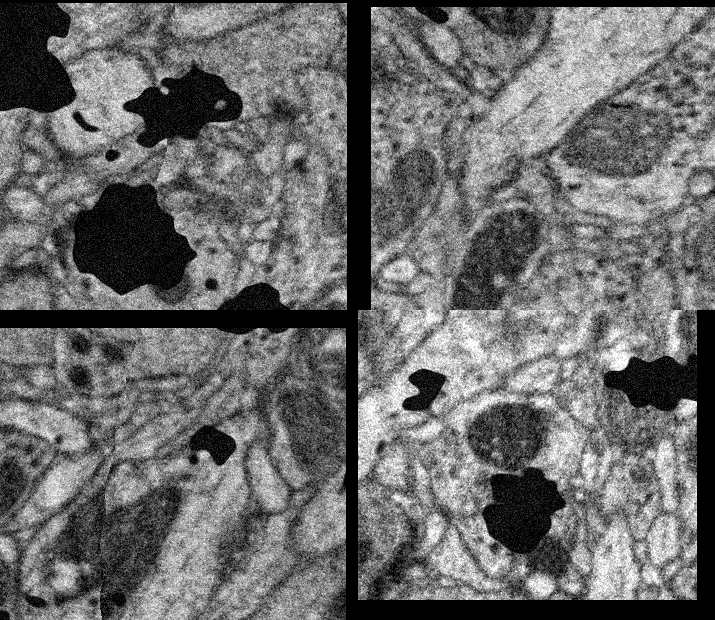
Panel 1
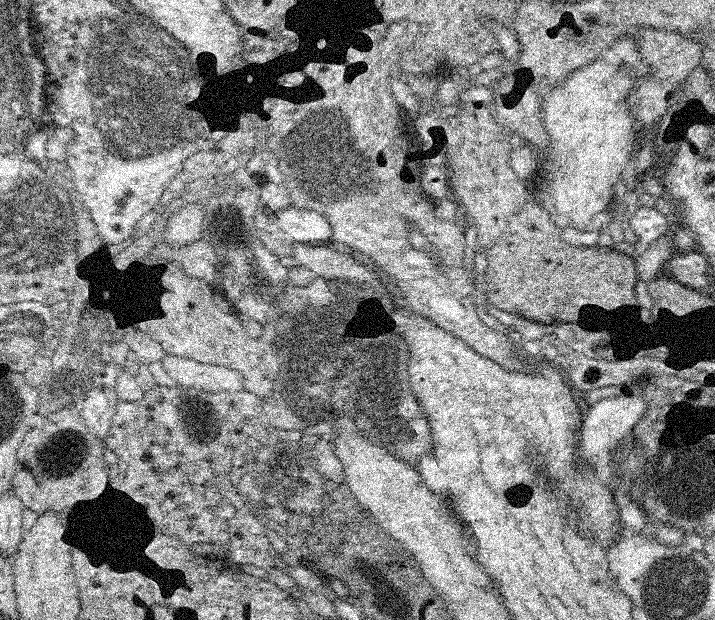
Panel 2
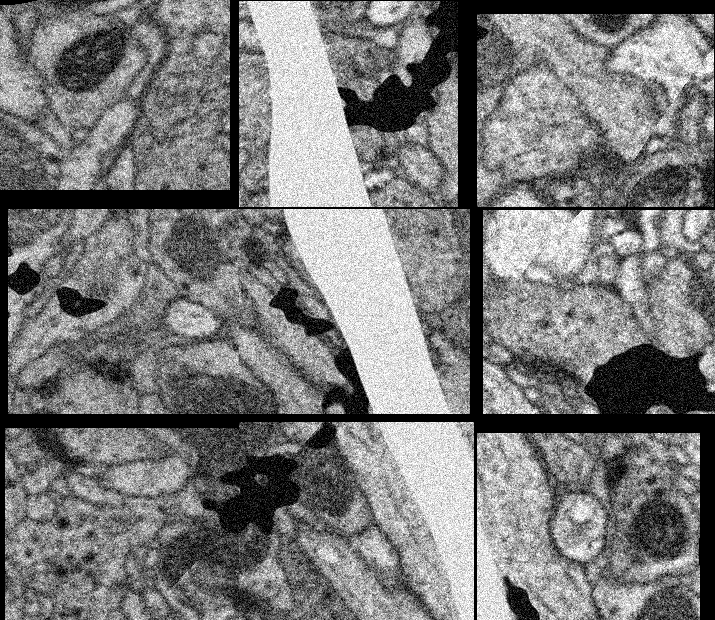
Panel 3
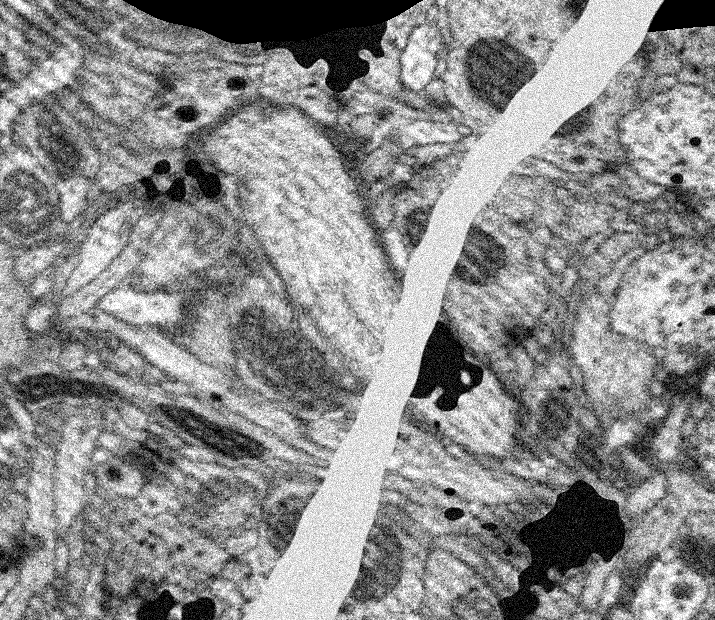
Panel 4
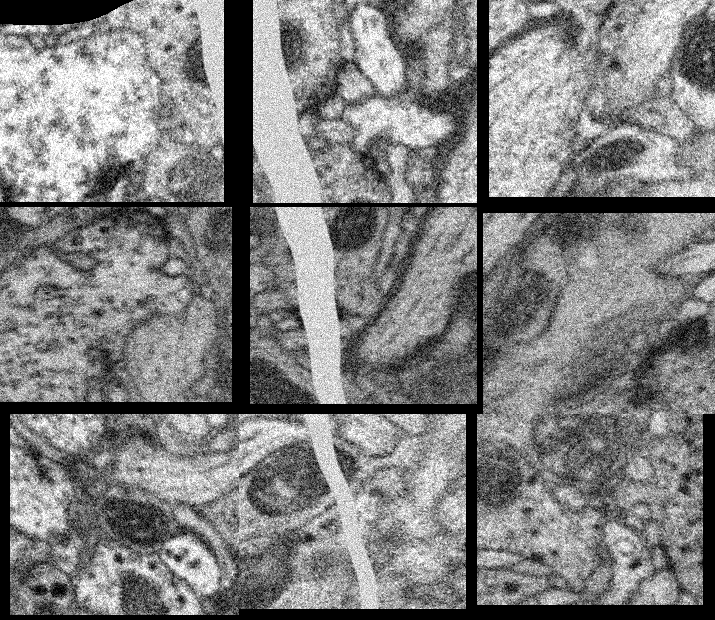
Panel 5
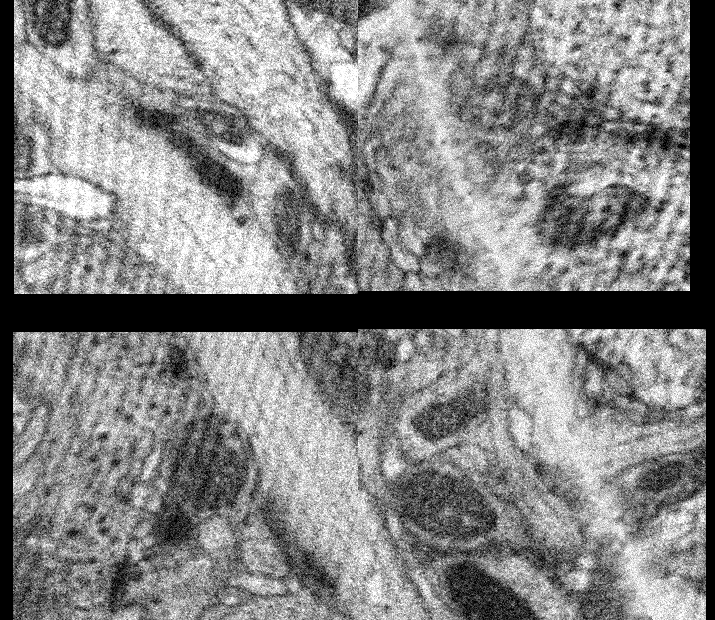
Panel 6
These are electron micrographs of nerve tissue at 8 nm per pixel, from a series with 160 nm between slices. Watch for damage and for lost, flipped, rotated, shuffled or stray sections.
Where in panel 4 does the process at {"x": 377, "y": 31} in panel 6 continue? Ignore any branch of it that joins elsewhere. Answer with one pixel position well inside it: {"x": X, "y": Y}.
{"x": 424, "y": 47}

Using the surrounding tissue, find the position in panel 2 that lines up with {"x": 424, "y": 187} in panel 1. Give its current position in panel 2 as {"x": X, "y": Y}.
{"x": 306, "y": 151}

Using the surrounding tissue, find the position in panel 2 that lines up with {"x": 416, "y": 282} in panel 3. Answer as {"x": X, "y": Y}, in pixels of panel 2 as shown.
{"x": 473, "y": 225}

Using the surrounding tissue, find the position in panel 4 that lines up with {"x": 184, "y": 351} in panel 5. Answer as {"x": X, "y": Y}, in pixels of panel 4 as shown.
{"x": 600, "y": 399}

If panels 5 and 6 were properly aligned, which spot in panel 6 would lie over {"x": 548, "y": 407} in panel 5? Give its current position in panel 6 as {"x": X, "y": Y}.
{"x": 251, "y": 407}

